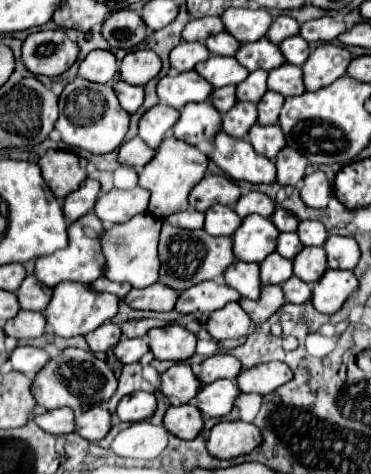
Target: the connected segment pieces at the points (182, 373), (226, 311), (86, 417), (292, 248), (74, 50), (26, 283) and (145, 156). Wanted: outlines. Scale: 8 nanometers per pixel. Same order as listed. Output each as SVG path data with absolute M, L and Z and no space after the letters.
M176 363L170 369L166 369L164 373L160 373L160 385L158 391L162 395L166 395L168 399L172 399L172 405L184 405L190 403L194 399L194 395L198 393L198 379L192 373L190 365L186 363Z
M226 303L222 309L212 311L208 315L206 329L216 341L238 339L248 333L250 317L244 313L244 309L238 303Z
M90 407L90 411L84 411L80 415L76 415L76 433L88 441L100 441L108 431L110 431L110 413L104 407Z
M280 233L276 239L276 253L286 259L292 259L302 249L302 243L296 233Z
M36 31L22 43L22 63L34 75L62 75L78 59L78 45L66 31Z
M34 275L26 277L22 281L22 285L16 291L18 303L22 309L30 309L30 311L44 311L46 303L50 301L50 287L38 283L38 279Z
M134 137L126 143L122 143L118 149L118 163L130 165L134 169L144 167L152 157L154 157L154 149L146 147L146 143L140 137Z

